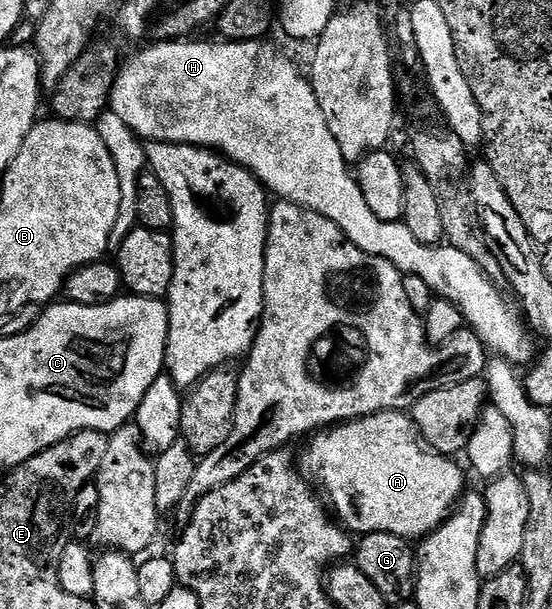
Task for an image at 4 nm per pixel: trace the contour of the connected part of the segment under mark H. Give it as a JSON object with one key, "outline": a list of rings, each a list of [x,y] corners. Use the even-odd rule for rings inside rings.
{"outline":[[[197,39],[159,41],[141,47],[145,49],[139,50],[125,66],[120,66],[117,77],[113,80],[108,108],[119,115],[119,119],[123,119],[123,123],[127,123],[127,127],[131,127],[142,139],[163,141],[167,145],[199,145],[220,151],[229,160],[251,170],[272,196],[274,193],[274,198],[302,205],[331,219],[331,223],[335,223],[335,227],[339,227],[339,231],[343,231],[343,235],[347,235],[355,247],[367,251],[367,255],[387,259],[387,263],[394,265],[405,277],[419,275],[419,279],[423,279],[423,283],[427,283],[427,287],[431,287],[438,298],[459,307],[466,326],[494,354],[518,367],[528,366],[534,360],[534,338],[518,306],[508,296],[505,298],[501,294],[502,290],[494,285],[493,280],[481,270],[479,263],[475,263],[475,259],[463,255],[463,251],[448,243],[419,243],[419,239],[411,235],[404,220],[384,221],[375,215],[375,211],[371,211],[371,207],[367,207],[367,199],[363,199],[363,191],[351,172],[350,162],[343,159],[343,151],[339,151],[339,143],[335,143],[335,135],[331,135],[331,127],[327,127],[327,119],[323,119],[319,99],[315,99],[312,80],[297,70],[297,65],[291,58],[284,57],[275,46],[268,45],[269,41],[265,39],[193,40]]]}

